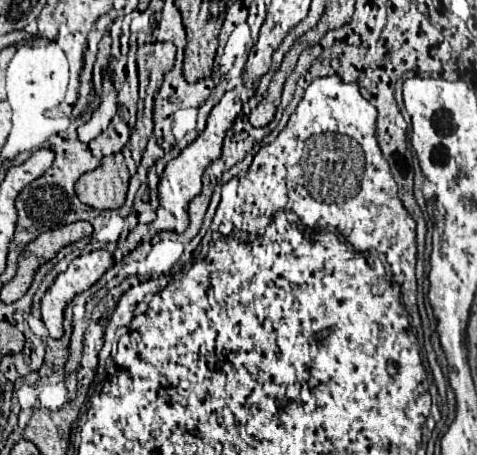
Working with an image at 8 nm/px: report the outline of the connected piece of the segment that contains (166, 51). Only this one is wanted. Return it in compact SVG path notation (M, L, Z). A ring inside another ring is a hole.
M153 43L149 73L167 73L175 65L175 45L173 43Z

